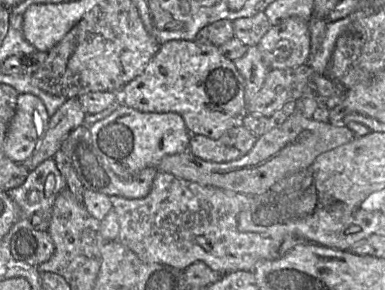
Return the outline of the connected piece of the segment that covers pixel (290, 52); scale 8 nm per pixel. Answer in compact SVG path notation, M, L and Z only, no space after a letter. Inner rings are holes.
M298 17L284 19L266 32L258 48L271 69L287 69L307 64L311 56L308 22Z

